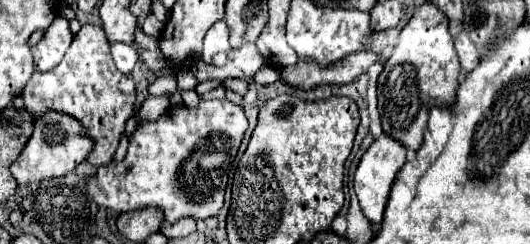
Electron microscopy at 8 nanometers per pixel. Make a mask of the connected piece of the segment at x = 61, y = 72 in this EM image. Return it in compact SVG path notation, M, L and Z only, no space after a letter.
M82 25L60 65L48 73L34 73L22 91L22 99L26 109L36 117L56 111L78 119L94 143L86 161L100 167L112 161L120 137L126 131L126 121L134 115L136 89L132 77L124 77L124 73L116 69L104 29L98 25Z

